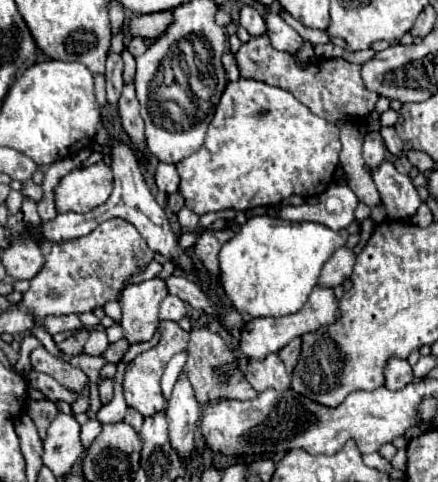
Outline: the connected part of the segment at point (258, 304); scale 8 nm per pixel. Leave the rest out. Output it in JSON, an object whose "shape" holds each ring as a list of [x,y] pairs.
{"shape":[[[270,215],[248,219],[240,231],[220,249],[220,283],[224,293],[228,295],[232,307],[240,311],[244,317],[280,317],[290,315],[302,309],[308,301],[308,295],[318,283],[322,265],[332,257],[332,253],[346,245],[348,231],[332,231],[322,223],[290,223],[282,219],[274,219]]]}

